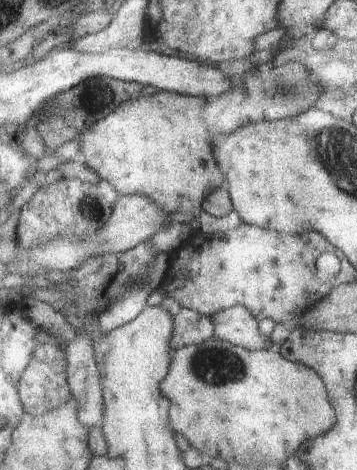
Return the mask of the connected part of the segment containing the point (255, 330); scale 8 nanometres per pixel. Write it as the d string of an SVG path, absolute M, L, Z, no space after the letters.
M244 306L231 307L214 317L217 337L237 346L252 349L268 349L272 341L262 335L260 320Z

